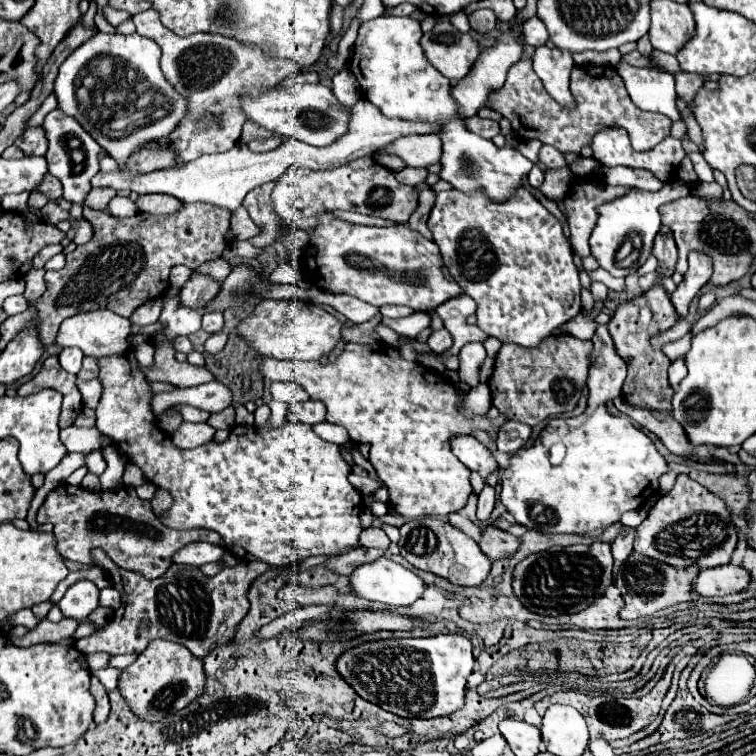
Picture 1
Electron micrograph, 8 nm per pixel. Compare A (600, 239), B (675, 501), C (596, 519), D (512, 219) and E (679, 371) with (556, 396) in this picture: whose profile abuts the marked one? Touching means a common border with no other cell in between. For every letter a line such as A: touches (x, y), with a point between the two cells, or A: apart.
A: apart
B: apart
C: touches (589, 361)
D: touches (527, 347)
E: apart

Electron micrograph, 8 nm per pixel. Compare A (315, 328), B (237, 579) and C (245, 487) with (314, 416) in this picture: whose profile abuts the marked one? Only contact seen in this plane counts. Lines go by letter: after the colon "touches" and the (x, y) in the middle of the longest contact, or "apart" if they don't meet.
A: apart
B: apart
C: touches (300, 423)

